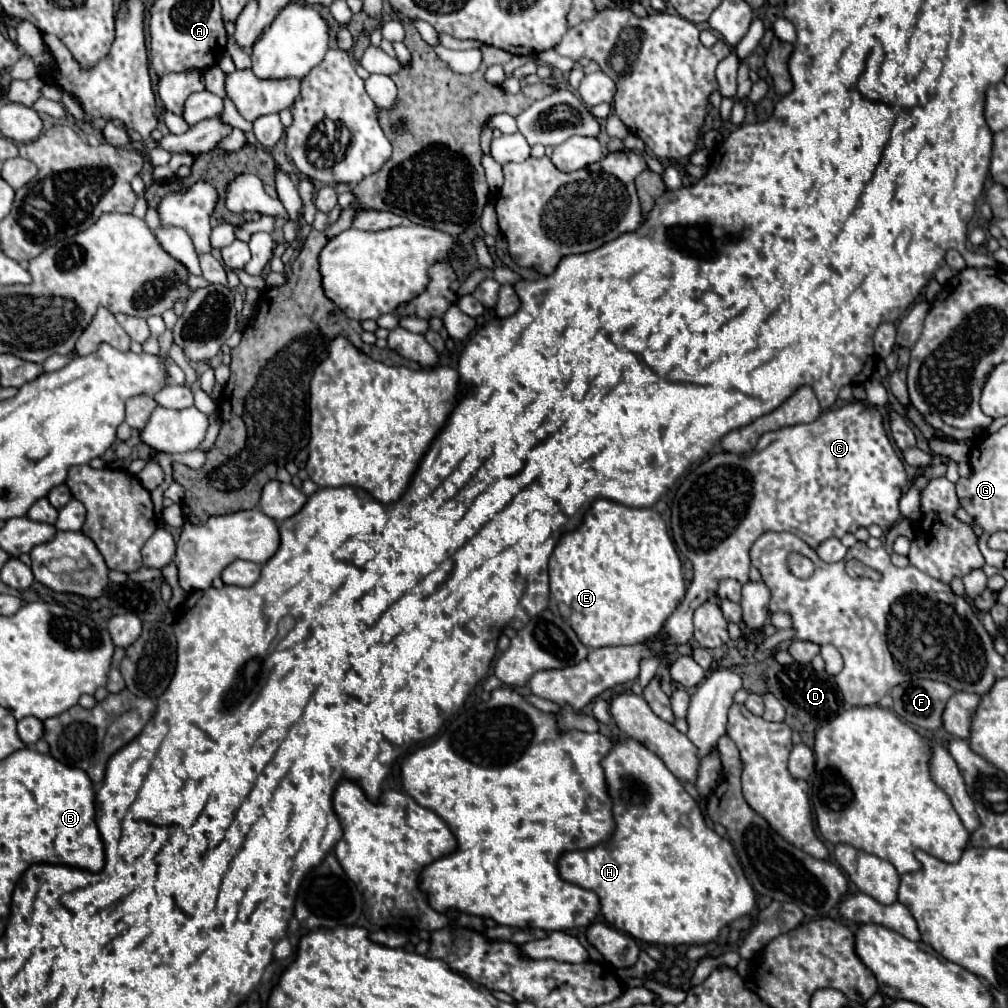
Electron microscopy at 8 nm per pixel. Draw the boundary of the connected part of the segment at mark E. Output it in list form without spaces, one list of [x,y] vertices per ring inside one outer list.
[[[596,500],[590,510],[584,514],[584,522],[582,526],[576,530],[576,532],[568,532],[560,538],[558,546],[554,548],[552,556],[550,556],[550,566],[548,566],[549,575],[549,589],[550,589],[550,604],[549,607],[554,614],[558,614],[563,618],[567,618],[571,614],[568,622],[571,628],[574,628],[574,632],[580,639],[580,642],[588,648],[602,648],[602,646],[618,646],[618,642],[624,642],[624,644],[638,644],[638,642],[644,642],[646,638],[654,636],[660,632],[660,626],[664,624],[664,620],[674,612],[674,608],[678,606],[678,602],[684,598],[686,593],[686,584],[684,576],[682,576],[682,564],[680,564],[680,558],[674,550],[674,544],[668,536],[668,528],[662,520],[662,516],[654,510],[654,508],[628,508],[624,504],[618,504],[618,502],[612,502],[612,500]]]

